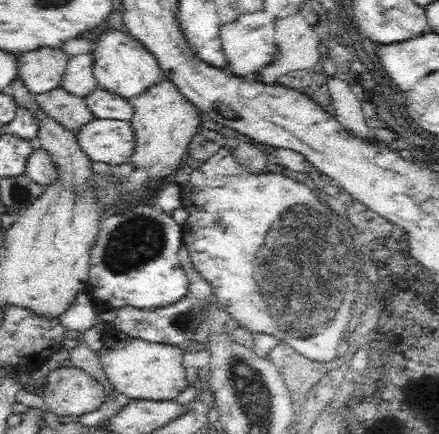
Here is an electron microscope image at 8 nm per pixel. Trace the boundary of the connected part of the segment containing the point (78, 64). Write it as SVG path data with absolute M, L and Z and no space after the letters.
M92 51L70 56L61 88L80 98L86 98L92 94L97 88L97 81L93 74L94 62Z

